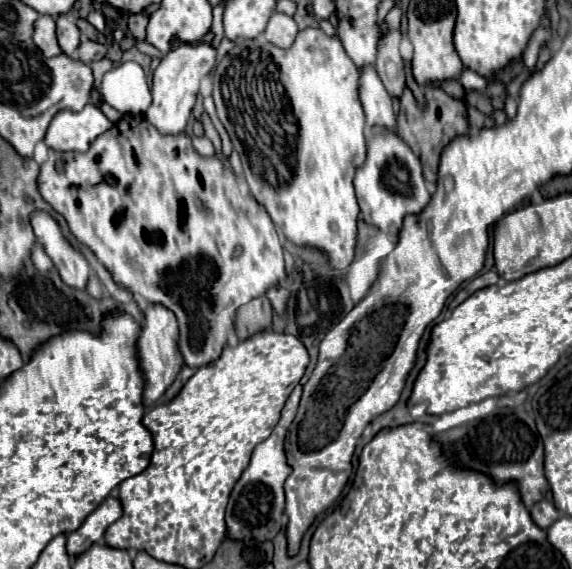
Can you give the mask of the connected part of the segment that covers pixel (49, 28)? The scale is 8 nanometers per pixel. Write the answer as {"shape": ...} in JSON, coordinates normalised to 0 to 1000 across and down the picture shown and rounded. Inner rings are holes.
{"shape":[[[68,28],[65,42],[61,42],[58,74],[75,91],[79,102],[93,102],[93,98],[107,95],[107,84],[96,67],[96,35],[89,28]]]}

